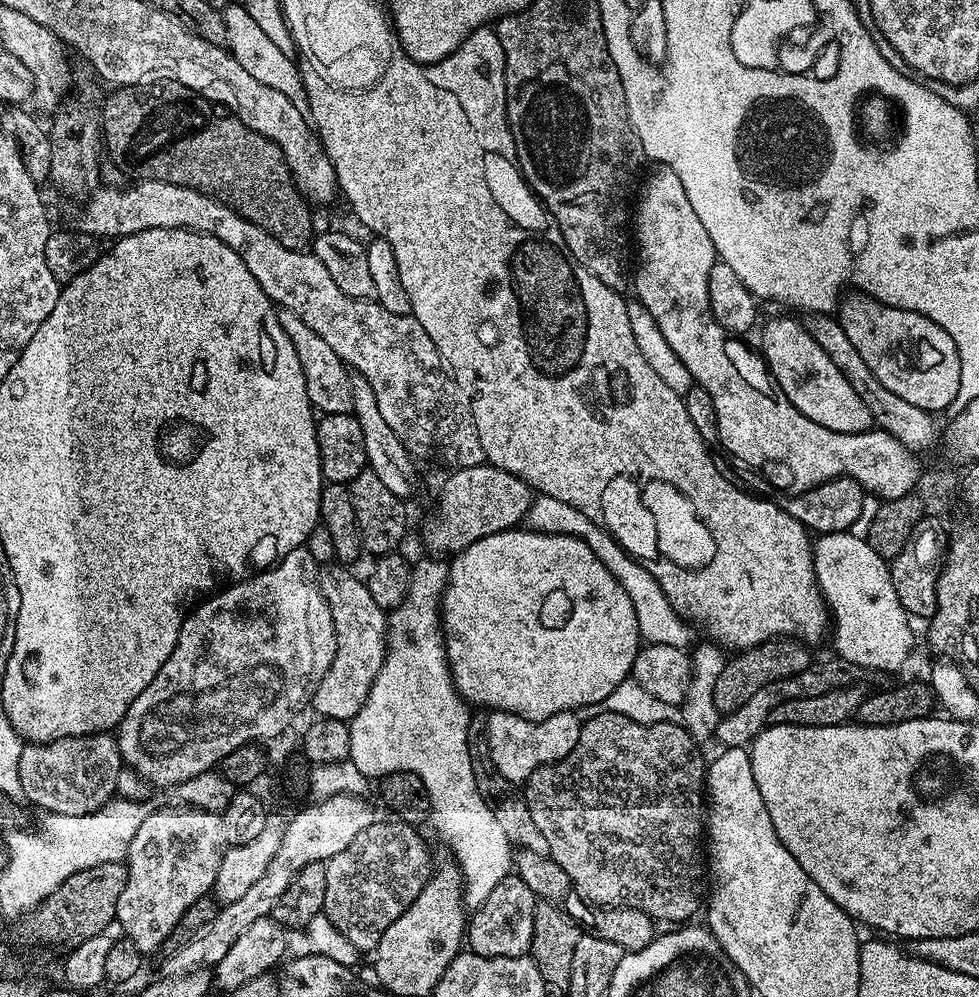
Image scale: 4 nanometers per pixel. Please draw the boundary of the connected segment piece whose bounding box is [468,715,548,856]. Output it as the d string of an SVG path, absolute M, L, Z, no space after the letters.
M483 715L471 717L468 726L468 749L470 750L470 762L474 770L474 782L482 794L482 798L490 806L494 818L502 825L502 831L506 838L516 848L530 850L533 854L548 855L546 837L534 826L534 818L530 818L530 810L526 806L521 789L510 783L502 774L498 774L498 766L490 758L490 746L488 745L488 725Z

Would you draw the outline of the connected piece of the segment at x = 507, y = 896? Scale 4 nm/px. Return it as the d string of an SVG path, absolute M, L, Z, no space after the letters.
M510 874L494 886L494 891L482 906L471 913L466 924L466 944L471 952L486 958L514 958L529 955L534 938L534 910L536 895L522 882L520 876Z

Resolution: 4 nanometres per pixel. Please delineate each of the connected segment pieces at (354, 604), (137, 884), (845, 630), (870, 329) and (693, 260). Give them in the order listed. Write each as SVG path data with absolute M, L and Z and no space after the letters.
M325 567L320 572L320 589L330 606L330 618L334 618L336 649L334 650L334 662L330 662L330 670L326 670L326 674L316 683L316 688L312 692L310 708L316 711L317 717L351 722L358 714L358 710L362 710L370 694L370 688L374 686L374 680L378 678L378 672L382 670L384 651L388 645L388 617L385 609L380 608L378 602L374 602L367 583L361 577L359 580L347 567Z
M167 806L149 811L146 822L142 822L138 834L134 834L134 842L126 857L128 878L126 890L122 890L122 898L118 898L118 910L115 923L120 924L123 935L134 946L138 946L141 954L156 952L163 944L167 945L172 932L178 926L182 914L194 906L202 897L209 895L214 886L214 878L218 878L218 866L222 866L222 858L230 847L226 838L226 830L222 826L219 812L207 812L201 808L187 806Z
M852 530L825 532L815 537L812 549L816 585L824 595L827 611L832 611L832 644L836 647L835 655L861 670L873 668L876 672L896 672L907 662L908 655L916 644L916 636L912 633L913 621L902 602L898 602L898 594L894 594L889 561L883 560L868 545L863 535L855 536L856 534Z
M849 295L839 305L838 319L846 330L846 338L850 338L854 350L870 366L874 378L890 394L898 394L898 398L918 406L918 410L940 414L943 408L951 409L962 378L954 338L922 314L879 304L871 296L852 295L856 296Z
M663 166L648 180L638 196L638 207L634 212L634 240L638 245L638 267L634 272L635 299L641 306L655 316L709 316L710 310L710 270L718 262L714 246L710 242L710 234L706 234L706 226L702 226L698 214L694 214L694 206L690 206L690 198L686 198L686 189L678 179L674 170Z

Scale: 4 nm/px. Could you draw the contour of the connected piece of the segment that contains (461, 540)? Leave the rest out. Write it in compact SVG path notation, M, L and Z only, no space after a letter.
M482 463L470 468L458 468L440 488L440 501L424 524L424 544L429 553L440 558L451 558L466 550L470 542L490 534L517 527L527 517L534 499L534 490L522 478L493 464Z

